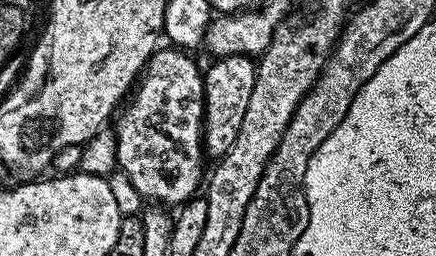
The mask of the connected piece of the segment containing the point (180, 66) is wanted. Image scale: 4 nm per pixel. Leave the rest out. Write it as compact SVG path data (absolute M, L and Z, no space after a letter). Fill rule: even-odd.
M158 48L149 59L131 97L129 107L120 111L116 119L117 166L124 177L131 180L132 189L150 203L177 208L189 201L202 189L206 173L207 155L203 149L205 129L205 79L202 67L192 62L190 55L180 48Z

